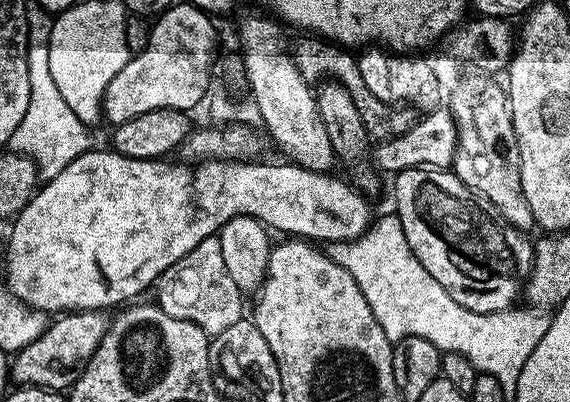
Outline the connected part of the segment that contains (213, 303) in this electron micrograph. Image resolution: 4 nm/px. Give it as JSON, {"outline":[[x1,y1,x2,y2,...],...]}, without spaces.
{"outline":[[216,235,205,238,189,254,179,259,169,270,165,270,156,280,156,290,155,302,163,313,201,326,208,336,221,336,245,314,244,295,233,278,229,278,222,259,220,240]]}

